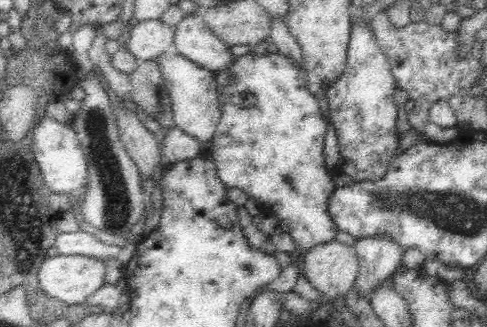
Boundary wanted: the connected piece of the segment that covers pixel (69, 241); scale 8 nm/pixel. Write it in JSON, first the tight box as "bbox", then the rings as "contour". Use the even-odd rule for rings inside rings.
{"bbox":[53,230,136,265],"contour":[[[79,230],[59,233],[53,251],[61,255],[86,255],[100,260],[116,259],[120,264],[131,265],[136,248],[130,242],[124,243],[122,247],[108,245],[92,233]]]}

